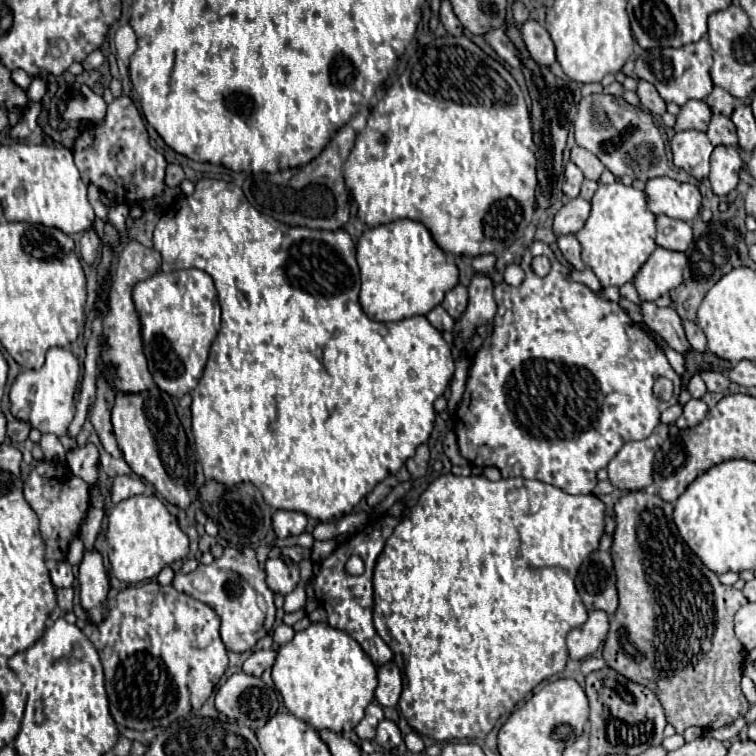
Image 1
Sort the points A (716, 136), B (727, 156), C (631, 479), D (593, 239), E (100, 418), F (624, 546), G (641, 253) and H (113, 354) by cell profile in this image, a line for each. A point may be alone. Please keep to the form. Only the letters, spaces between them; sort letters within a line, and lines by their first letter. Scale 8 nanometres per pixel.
A
B
C
D G
E H
F

